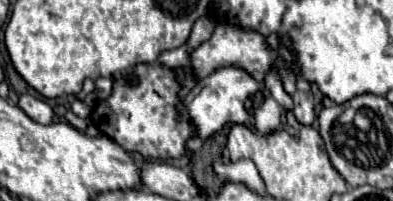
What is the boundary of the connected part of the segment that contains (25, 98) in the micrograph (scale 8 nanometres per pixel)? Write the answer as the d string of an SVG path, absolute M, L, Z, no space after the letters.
M21 94L17 106L19 106L29 118L33 118L33 120L39 122L39 124L51 124L51 120L53 120L53 110L51 110L51 106L49 106L45 100L35 98L35 96L31 96L31 94Z

